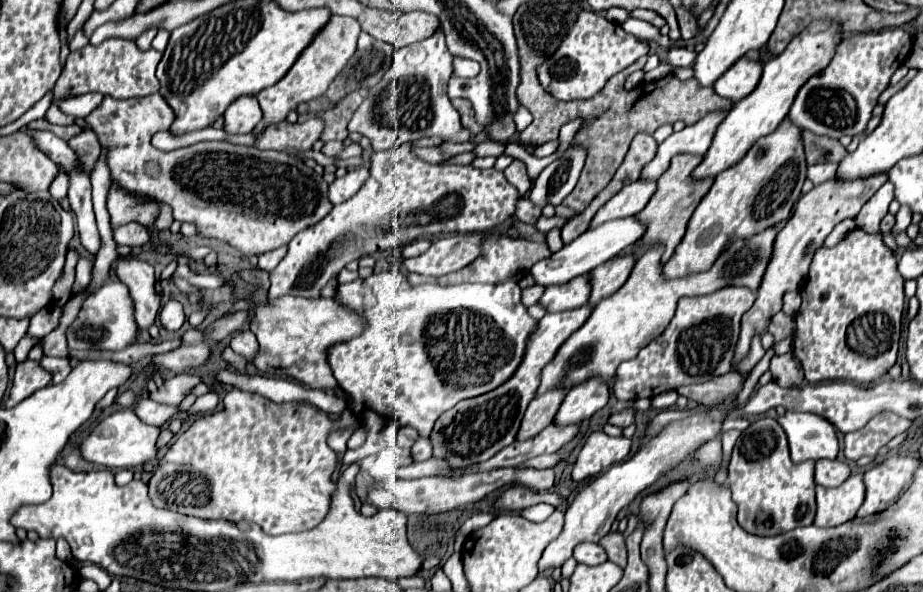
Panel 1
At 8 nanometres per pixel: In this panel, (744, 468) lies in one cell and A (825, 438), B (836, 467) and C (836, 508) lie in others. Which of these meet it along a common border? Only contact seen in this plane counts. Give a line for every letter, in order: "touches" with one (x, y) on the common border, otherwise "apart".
A: touches (788, 446)
B: touches (813, 474)
C: touches (815, 504)

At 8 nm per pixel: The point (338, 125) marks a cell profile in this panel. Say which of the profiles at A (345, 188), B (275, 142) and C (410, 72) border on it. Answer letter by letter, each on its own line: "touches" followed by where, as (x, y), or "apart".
A: apart
B: touches (323, 123)
C: touches (354, 111)

